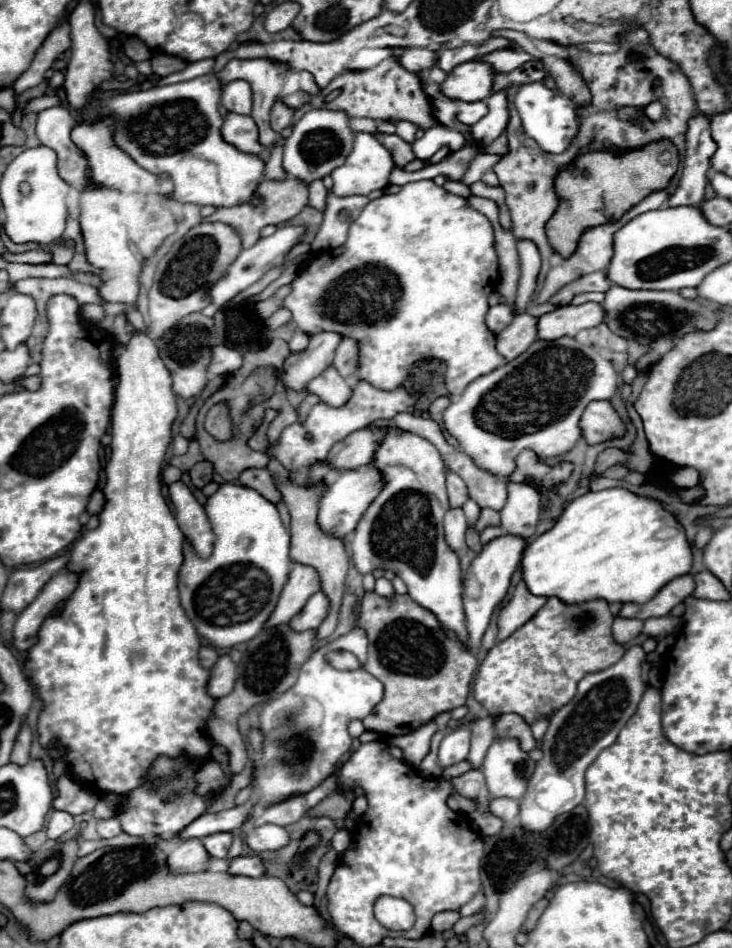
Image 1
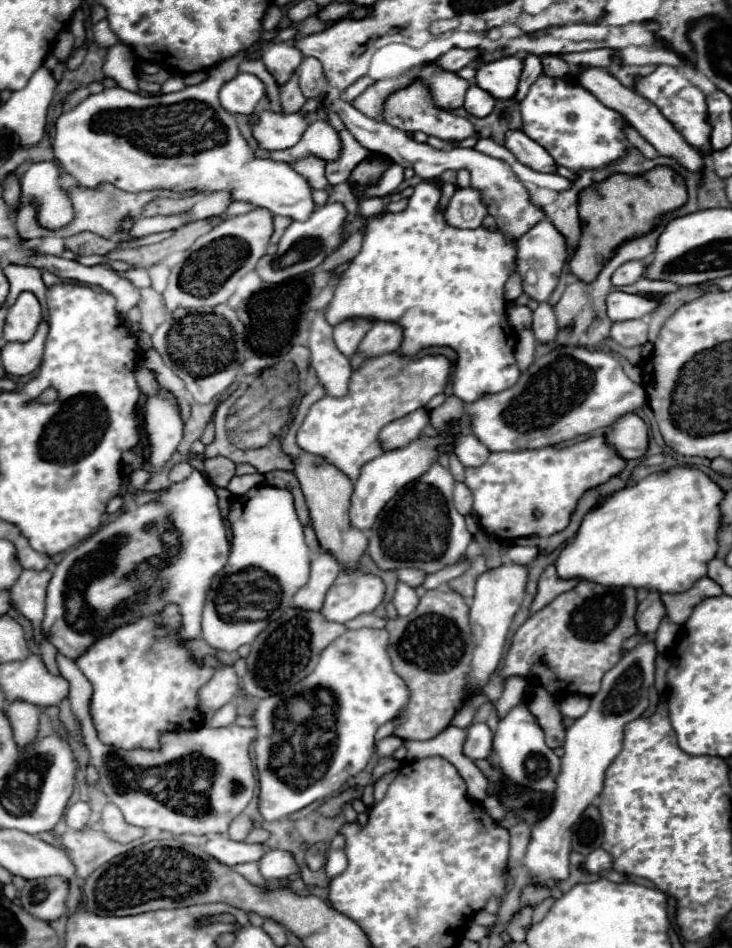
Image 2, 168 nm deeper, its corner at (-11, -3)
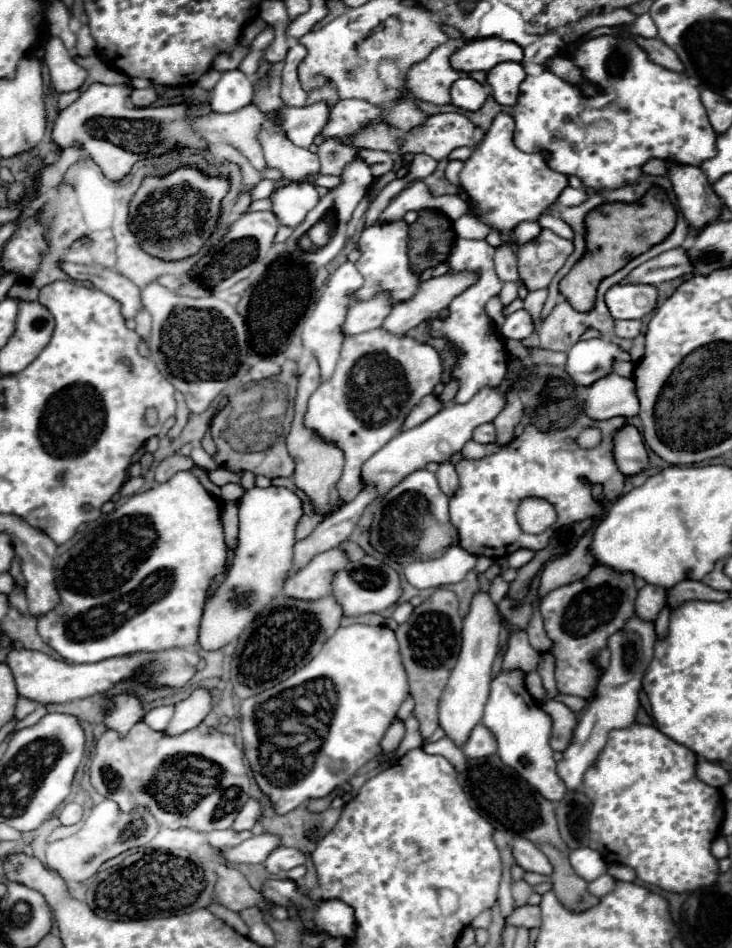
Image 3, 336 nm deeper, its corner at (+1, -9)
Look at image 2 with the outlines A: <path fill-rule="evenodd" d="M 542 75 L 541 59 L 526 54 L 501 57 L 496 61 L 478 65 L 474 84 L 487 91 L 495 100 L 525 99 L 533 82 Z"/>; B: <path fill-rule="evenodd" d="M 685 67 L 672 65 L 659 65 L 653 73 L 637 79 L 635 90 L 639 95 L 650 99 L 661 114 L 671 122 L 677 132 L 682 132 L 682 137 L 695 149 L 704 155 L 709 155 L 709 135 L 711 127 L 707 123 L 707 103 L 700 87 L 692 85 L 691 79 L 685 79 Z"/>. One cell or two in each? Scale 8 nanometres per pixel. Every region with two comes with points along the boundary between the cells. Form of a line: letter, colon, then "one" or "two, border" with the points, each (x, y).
A: two, border (523, 57), (522, 69), (516, 90), (511, 97), (512, 99)
B: one

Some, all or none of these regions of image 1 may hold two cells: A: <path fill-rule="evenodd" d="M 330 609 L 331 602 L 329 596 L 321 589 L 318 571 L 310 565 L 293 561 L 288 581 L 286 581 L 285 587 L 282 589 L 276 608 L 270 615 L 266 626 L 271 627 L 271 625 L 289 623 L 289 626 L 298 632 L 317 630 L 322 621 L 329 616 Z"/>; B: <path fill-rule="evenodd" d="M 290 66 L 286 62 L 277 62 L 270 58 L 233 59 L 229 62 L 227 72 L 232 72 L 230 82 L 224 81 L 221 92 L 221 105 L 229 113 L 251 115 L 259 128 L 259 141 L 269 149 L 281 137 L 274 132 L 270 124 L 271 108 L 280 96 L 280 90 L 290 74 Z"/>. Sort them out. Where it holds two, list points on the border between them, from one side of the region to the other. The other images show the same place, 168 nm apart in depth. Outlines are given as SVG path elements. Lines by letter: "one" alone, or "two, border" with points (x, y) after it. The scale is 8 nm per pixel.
A: two, border (320, 589), (305, 602), (289, 622)
B: two, border (230, 78), (244, 79), (249, 84), (252, 92), (251, 114)

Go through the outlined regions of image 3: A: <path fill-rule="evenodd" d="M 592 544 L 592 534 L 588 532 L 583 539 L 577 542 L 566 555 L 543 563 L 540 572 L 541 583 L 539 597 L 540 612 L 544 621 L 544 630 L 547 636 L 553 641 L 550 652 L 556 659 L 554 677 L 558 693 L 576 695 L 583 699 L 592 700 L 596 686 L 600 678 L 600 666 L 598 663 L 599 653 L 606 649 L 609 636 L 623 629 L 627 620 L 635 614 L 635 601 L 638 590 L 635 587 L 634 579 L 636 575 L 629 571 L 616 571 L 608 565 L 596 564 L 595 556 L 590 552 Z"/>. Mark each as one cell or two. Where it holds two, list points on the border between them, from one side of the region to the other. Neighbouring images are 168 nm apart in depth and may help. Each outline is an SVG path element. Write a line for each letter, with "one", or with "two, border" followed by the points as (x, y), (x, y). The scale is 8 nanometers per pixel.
A: two, border (595, 563), (582, 578), (557, 586), (543, 597)

